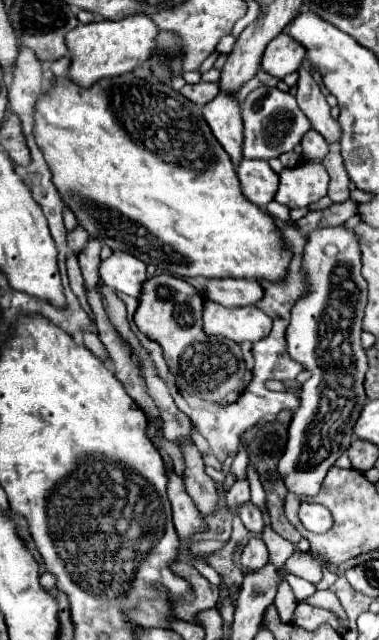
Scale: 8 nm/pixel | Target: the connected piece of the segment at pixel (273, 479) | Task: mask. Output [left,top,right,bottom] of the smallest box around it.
[241,410,301,542]

